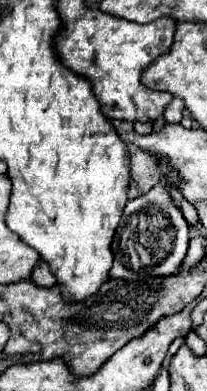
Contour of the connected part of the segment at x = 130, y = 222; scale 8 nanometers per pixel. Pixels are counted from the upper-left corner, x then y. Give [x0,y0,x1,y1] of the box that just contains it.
[110,184,190,282]

